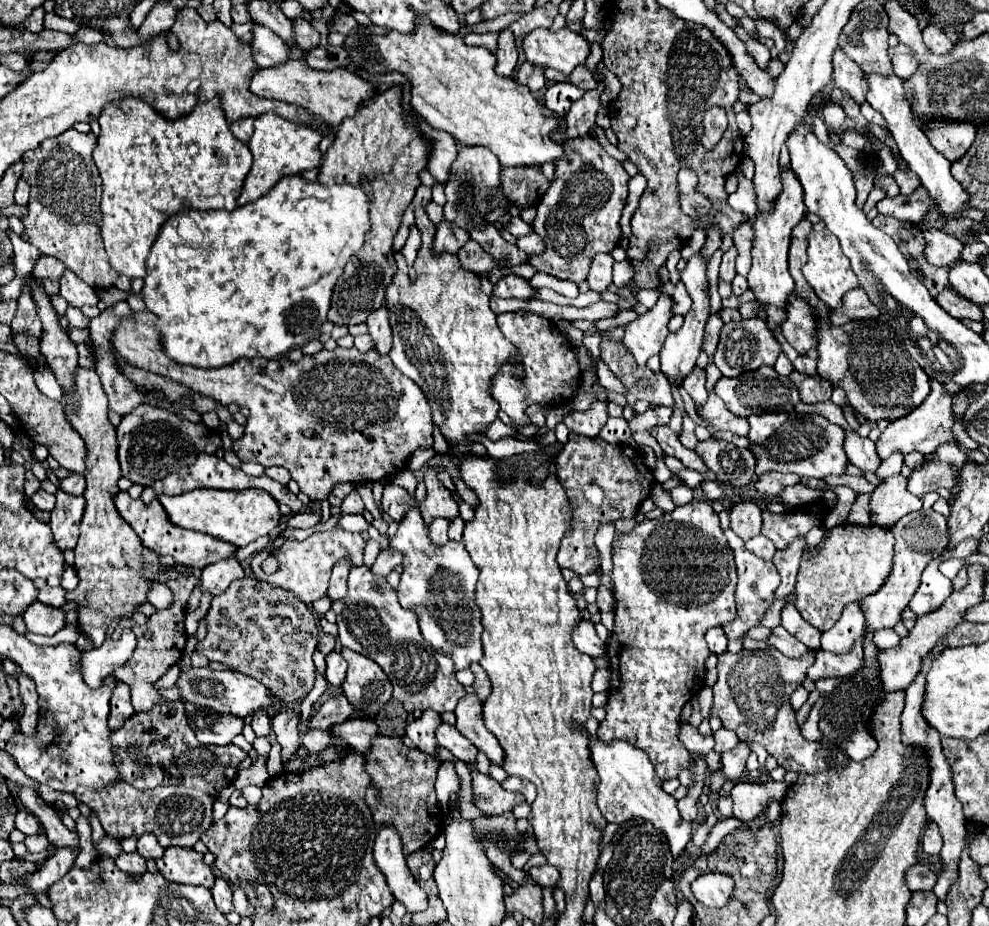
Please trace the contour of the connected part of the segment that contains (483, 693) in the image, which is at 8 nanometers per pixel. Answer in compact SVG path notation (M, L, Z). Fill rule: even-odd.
M471 663L471 671L473 671L473 675L475 675L473 687L475 687L475 691L477 691L477 697L479 697L481 701L485 701L485 699L491 695L491 679L489 679L489 675L485 673L485 669L483 669L479 663Z

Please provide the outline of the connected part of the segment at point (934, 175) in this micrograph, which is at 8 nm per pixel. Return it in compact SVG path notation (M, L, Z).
M865 75L865 79L867 79L869 87L871 87L871 95L867 95L869 105L885 117L885 121L889 125L889 131L891 131L897 147L899 147L899 153L901 153L903 161L921 179L921 185L927 189L929 197L935 201L937 209L943 215L955 215L955 213L967 211L971 207L969 195L963 189L963 185L951 177L951 171L949 171L951 163L943 155L939 155L939 151L929 143L927 135L915 123L915 119L911 119L911 107L907 103L907 97L905 97L905 91L903 91L903 81L899 77L895 77L895 75L889 77L889 79L883 79L881 75Z

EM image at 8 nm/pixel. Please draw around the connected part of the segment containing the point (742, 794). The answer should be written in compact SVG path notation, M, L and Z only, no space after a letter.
M765 781L765 783L735 783L731 791L733 815L741 821L755 819L771 801L781 801L787 791L787 783Z

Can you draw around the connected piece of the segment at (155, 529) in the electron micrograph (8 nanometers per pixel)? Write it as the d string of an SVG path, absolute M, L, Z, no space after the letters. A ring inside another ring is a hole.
M121 491L115 497L115 507L117 507L119 515L131 525L131 529L135 529L143 547L147 547L159 555L171 555L175 559L175 563L179 563L179 565L187 565L187 567L195 567L195 569L203 569L207 565L207 563L203 563L203 559L207 559L207 553L209 553L209 535L197 533L197 531L185 531L183 527L173 525L159 501L145 505L145 503L141 503L141 499L131 499L127 491Z

